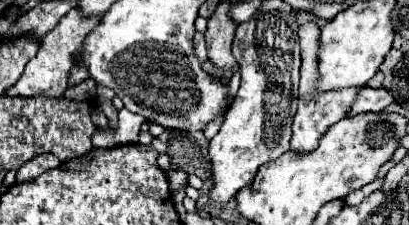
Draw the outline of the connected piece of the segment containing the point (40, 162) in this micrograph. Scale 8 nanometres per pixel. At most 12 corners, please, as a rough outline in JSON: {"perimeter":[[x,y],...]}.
{"perimeter":[[38,155],[26,161],[16,183],[34,181],[48,169],[60,165],[54,155]]}

